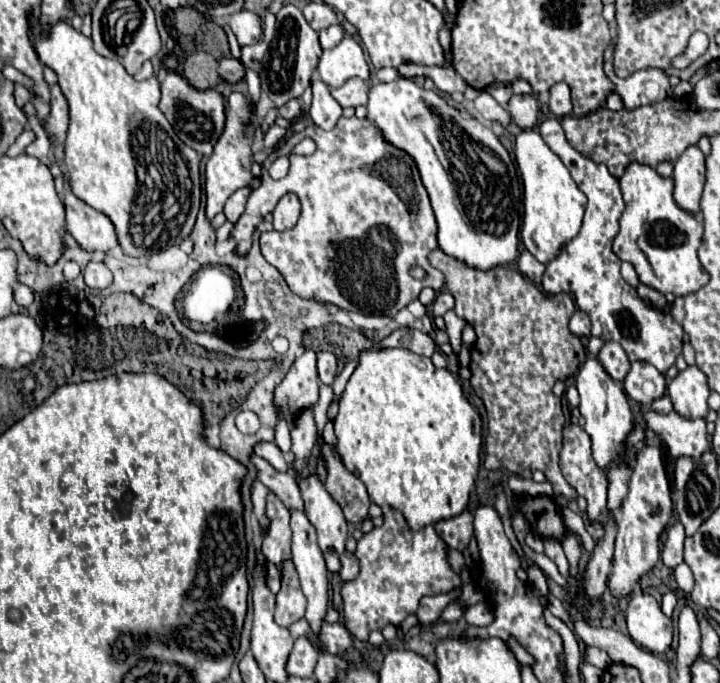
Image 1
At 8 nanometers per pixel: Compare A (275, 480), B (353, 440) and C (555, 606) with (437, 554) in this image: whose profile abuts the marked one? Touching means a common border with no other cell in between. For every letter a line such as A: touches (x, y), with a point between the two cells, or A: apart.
A: apart
B: touches (407, 522)
C: apart

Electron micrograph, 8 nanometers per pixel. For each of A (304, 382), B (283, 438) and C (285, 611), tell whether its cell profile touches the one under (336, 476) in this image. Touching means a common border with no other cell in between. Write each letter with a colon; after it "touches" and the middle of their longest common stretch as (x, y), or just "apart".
A: apart
B: apart
C: apart

